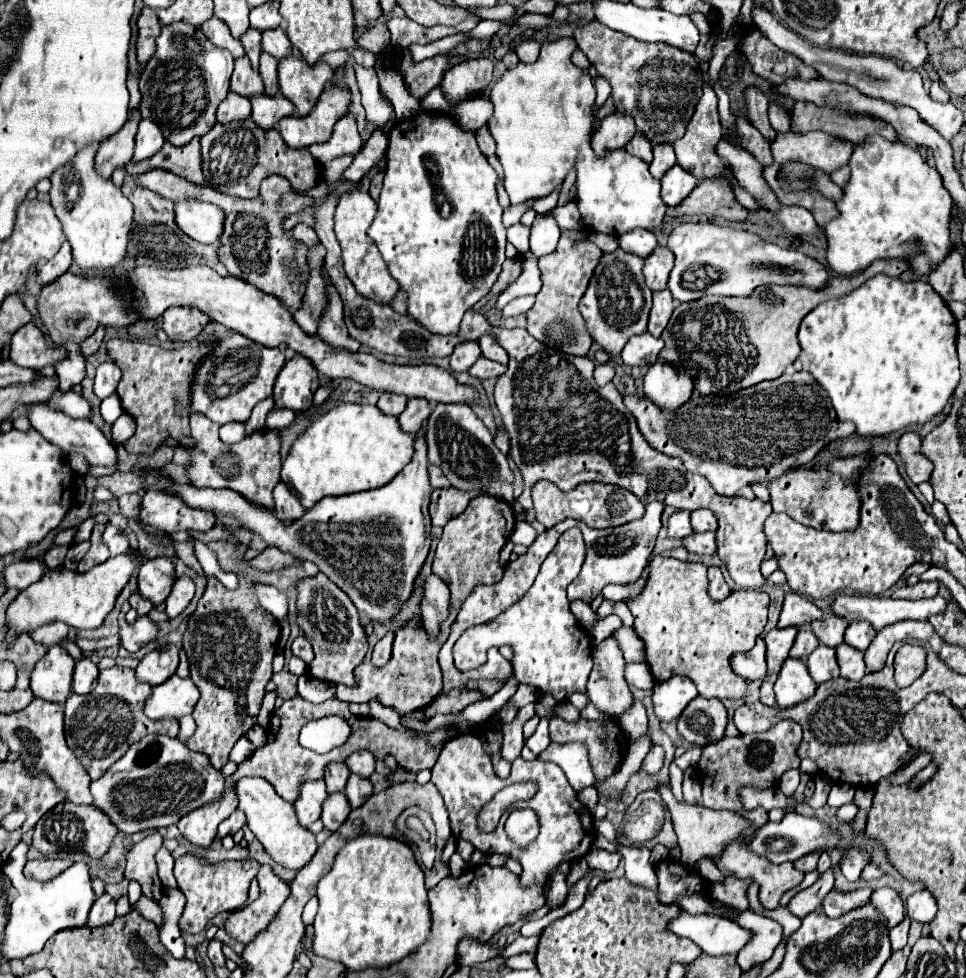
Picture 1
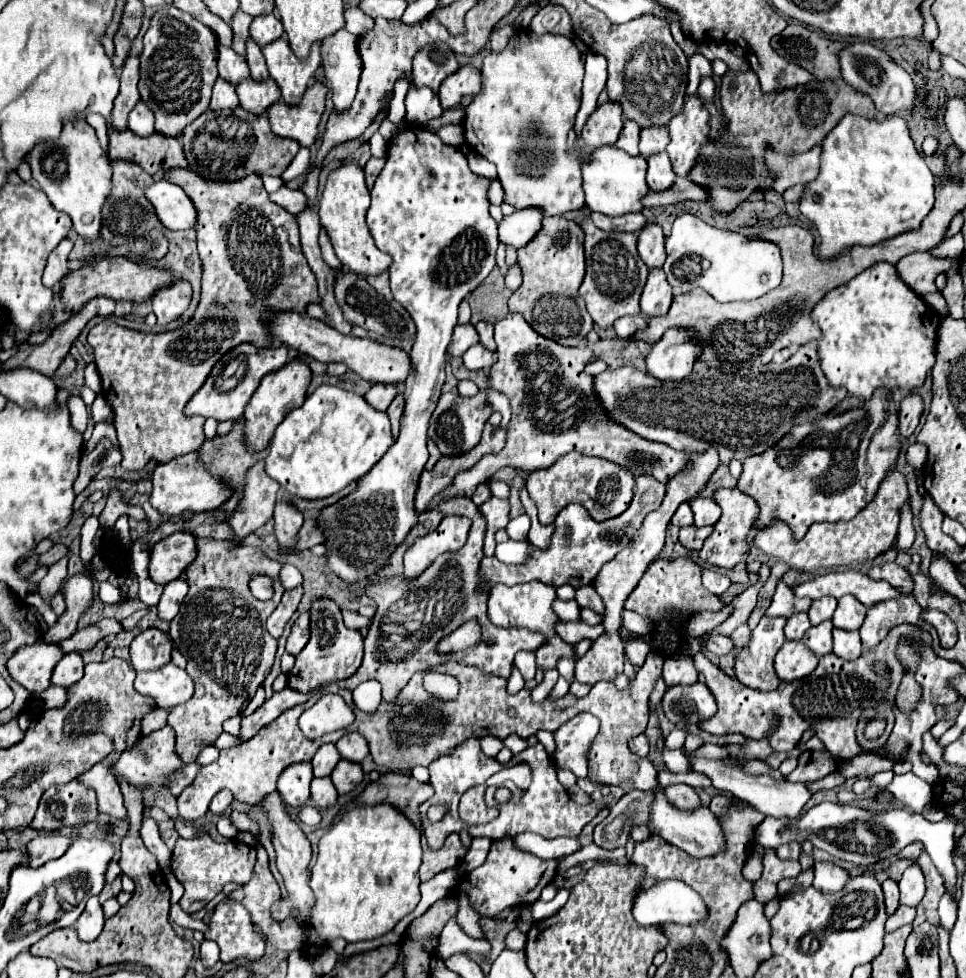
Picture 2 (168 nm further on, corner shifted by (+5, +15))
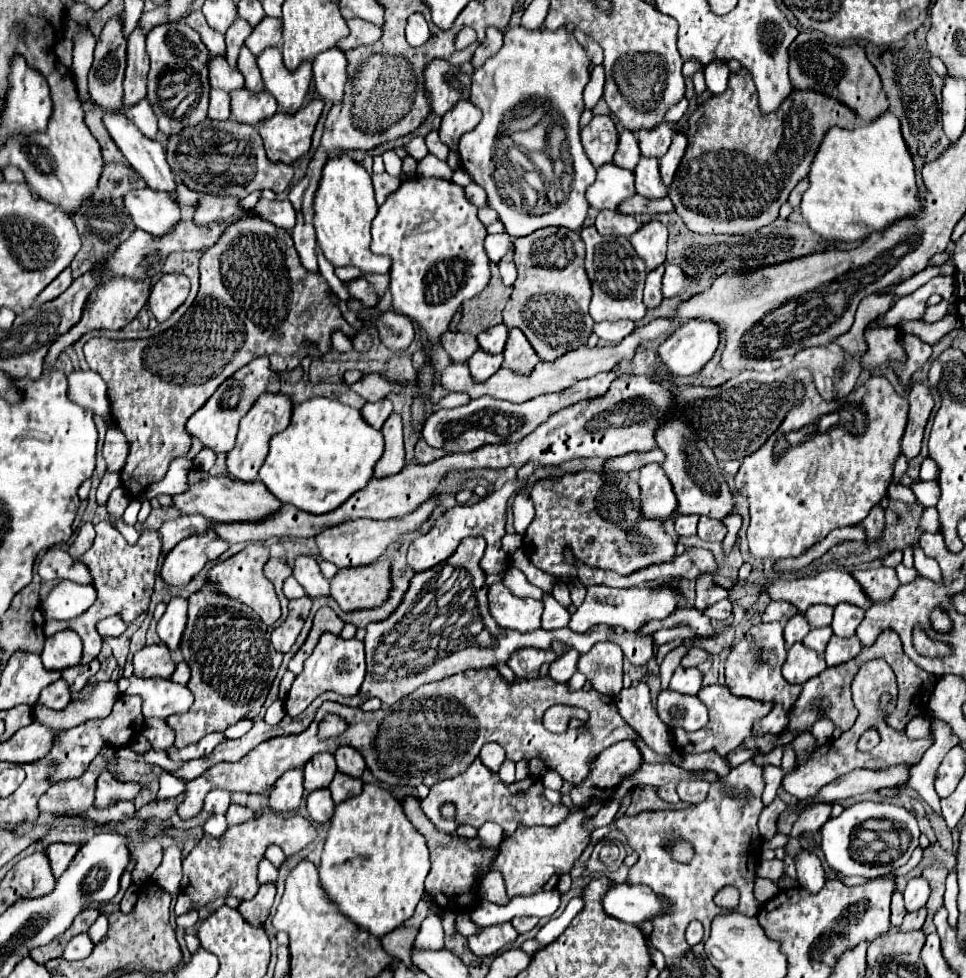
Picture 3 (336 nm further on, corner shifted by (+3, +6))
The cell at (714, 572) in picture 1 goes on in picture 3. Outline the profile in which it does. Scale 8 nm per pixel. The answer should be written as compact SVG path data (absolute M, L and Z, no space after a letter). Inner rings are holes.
M724 598L724 600L708 606L708 608L704 610L704 614L706 614L708 618L714 618L714 620L726 620L726 618L732 614L732 602L730 602L730 598Z

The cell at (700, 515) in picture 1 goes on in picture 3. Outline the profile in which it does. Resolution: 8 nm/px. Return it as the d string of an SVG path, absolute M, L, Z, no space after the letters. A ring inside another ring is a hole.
M700 516L698 536L706 542L722 542L726 536L726 526L720 520L712 520L708 516Z

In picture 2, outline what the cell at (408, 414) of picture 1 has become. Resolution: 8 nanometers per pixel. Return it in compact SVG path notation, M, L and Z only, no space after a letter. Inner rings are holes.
M396 395L396 397L394 397L394 401L390 403L388 411L386 411L386 413L388 413L388 417L390 417L390 423L392 423L392 435L394 435L394 439L398 437L398 427L400 427L402 409L404 409L404 397Z

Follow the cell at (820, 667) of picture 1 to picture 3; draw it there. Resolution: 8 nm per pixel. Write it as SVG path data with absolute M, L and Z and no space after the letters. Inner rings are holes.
M826 626L826 628L814 628L814 630L810 630L810 634L804 638L804 646L816 650L818 654L824 654L824 650L826 650L832 634L834 634L834 632L832 632L830 626Z

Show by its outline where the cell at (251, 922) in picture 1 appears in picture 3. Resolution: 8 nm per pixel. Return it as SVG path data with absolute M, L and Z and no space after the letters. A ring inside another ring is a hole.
M272 882L262 884L258 894L252 900L244 900L238 906L238 912L246 918L246 922L250 922L252 926L262 926L270 914L272 902L276 896L276 886Z

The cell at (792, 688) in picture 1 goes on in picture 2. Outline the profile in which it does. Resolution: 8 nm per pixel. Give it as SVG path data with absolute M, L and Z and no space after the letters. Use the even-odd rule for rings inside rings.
M786 641L776 655L776 673L788 683L808 677L818 665L818 657L802 641Z

